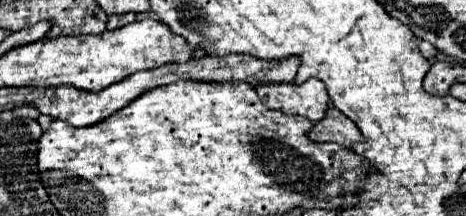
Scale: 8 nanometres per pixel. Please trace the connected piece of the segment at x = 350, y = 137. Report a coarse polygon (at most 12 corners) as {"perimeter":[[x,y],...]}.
{"perimeter":[[335,107],[309,137],[345,147],[363,141],[359,129]]}

